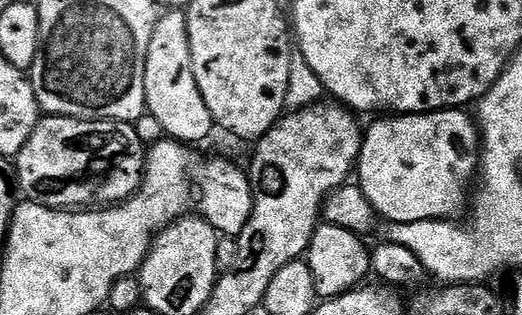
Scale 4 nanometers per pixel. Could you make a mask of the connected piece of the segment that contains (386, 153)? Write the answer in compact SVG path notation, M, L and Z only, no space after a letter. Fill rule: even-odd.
M459 108L442 109L438 113L388 115L373 120L376 122L369 129L367 126L354 173L357 178L360 176L360 190L377 215L385 217L392 225L409 225L419 221L456 219L460 212L465 212L478 173L478 126L464 113L467 112Z

